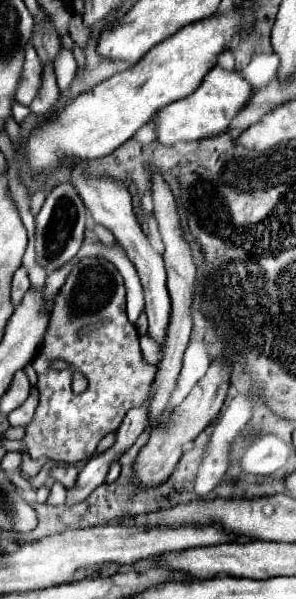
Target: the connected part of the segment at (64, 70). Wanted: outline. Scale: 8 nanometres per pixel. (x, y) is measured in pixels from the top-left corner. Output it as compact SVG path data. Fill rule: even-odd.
M64 46L60 48L60 52L54 60L54 70L56 70L56 78L58 78L58 88L64 92L70 86L70 82L74 80L76 70L78 70L72 50L68 50Z

